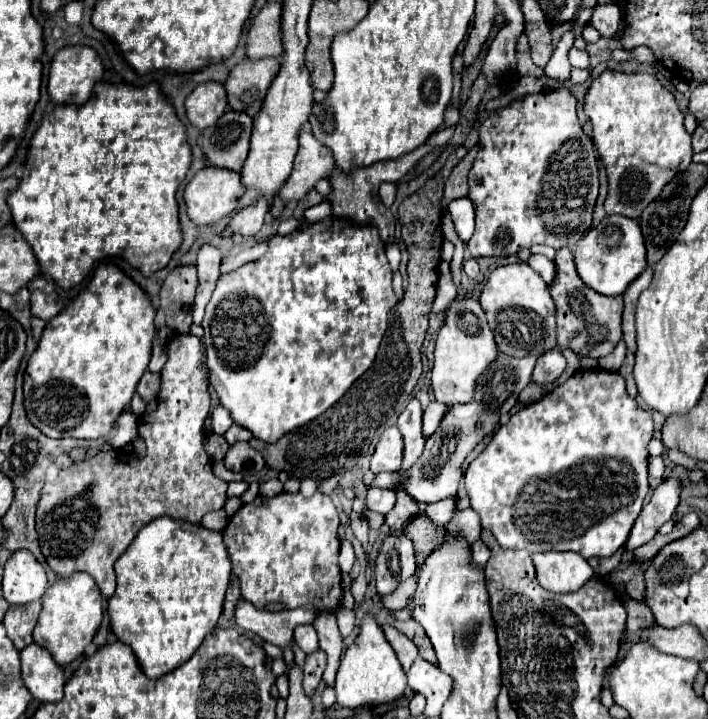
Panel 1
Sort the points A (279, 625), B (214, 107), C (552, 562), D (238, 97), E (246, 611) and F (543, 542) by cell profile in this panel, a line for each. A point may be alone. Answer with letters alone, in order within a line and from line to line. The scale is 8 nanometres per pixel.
A E
B
C
D
F

